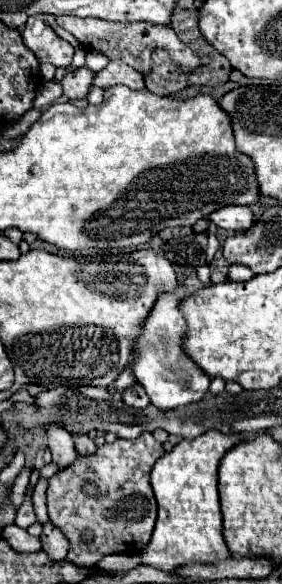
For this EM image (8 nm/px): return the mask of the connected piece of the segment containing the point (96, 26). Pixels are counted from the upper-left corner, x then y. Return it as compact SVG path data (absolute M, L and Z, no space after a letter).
M56 16L56 24L62 26L66 32L70 32L82 46L92 48L96 52L102 52L108 58L120 58L122 62L130 64L144 76L152 70L152 50L162 48L170 54L170 60L182 68L182 72L192 72L200 66L198 54L194 54L184 42L178 40L174 30L170 26L156 26L148 22L134 22L134 24L118 24L118 22L106 22L100 18L78 18L78 16Z

